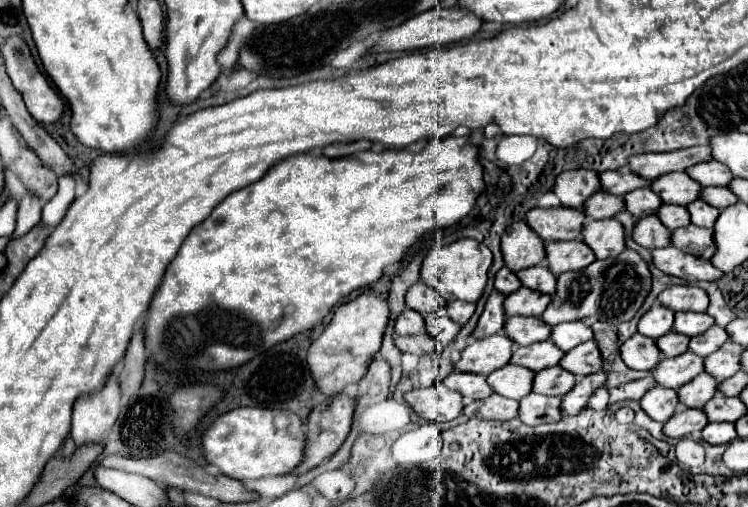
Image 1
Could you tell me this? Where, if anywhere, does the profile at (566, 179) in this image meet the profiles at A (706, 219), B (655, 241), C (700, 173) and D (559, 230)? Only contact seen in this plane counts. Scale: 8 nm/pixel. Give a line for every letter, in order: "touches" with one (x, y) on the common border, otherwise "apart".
A: apart
B: apart
C: apart
D: touches (570, 207)

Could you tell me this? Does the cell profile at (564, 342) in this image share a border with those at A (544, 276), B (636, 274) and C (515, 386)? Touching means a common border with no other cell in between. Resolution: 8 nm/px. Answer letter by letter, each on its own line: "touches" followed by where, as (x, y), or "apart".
A: apart
B: touches (566, 321)
C: apart

